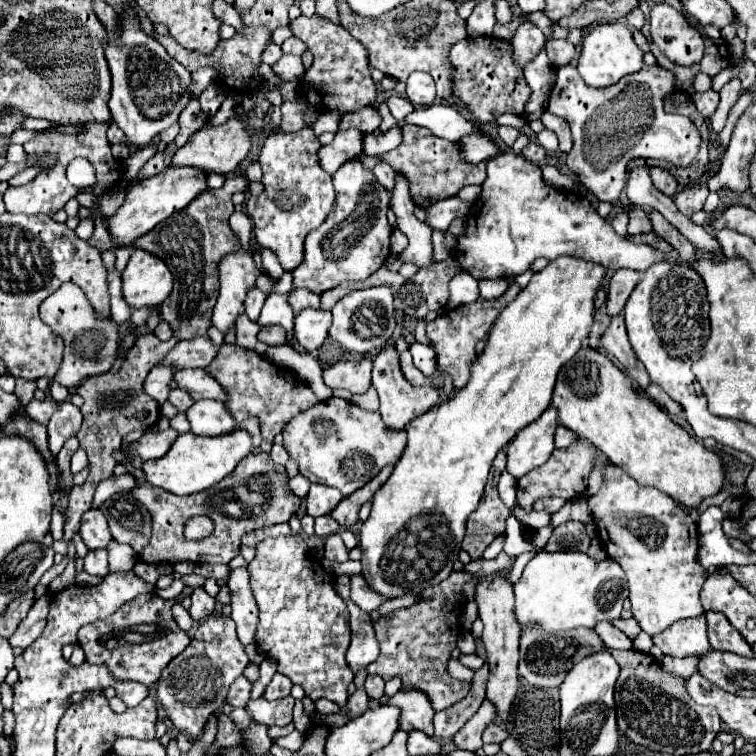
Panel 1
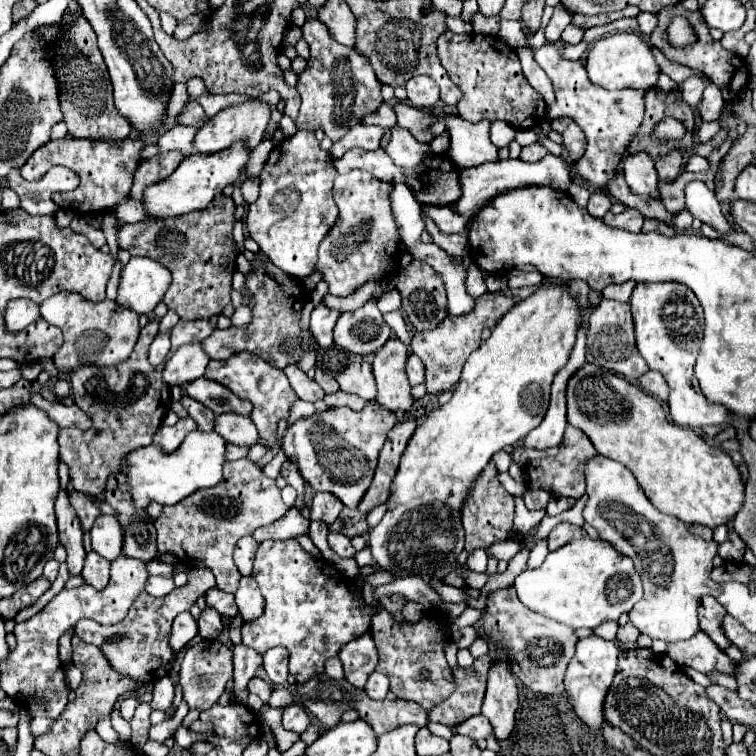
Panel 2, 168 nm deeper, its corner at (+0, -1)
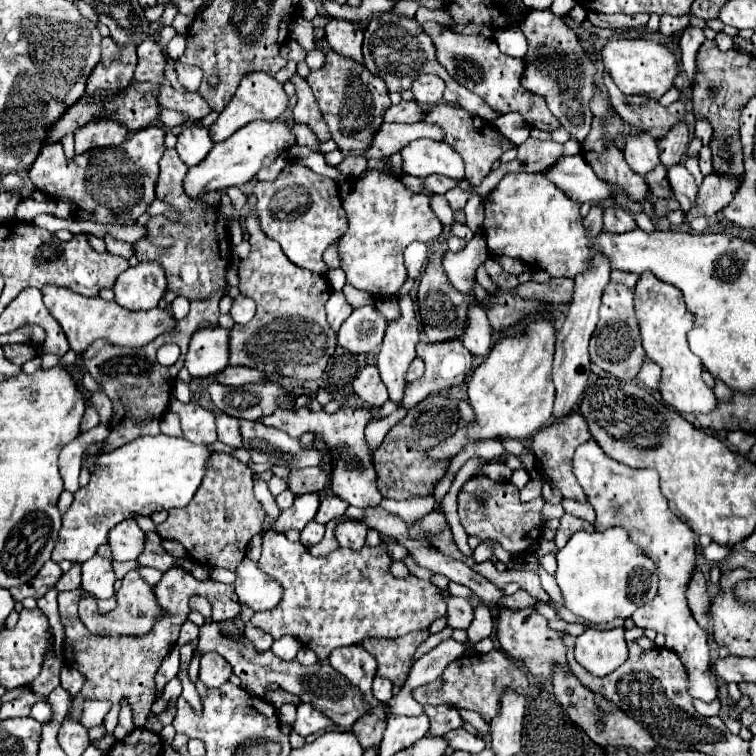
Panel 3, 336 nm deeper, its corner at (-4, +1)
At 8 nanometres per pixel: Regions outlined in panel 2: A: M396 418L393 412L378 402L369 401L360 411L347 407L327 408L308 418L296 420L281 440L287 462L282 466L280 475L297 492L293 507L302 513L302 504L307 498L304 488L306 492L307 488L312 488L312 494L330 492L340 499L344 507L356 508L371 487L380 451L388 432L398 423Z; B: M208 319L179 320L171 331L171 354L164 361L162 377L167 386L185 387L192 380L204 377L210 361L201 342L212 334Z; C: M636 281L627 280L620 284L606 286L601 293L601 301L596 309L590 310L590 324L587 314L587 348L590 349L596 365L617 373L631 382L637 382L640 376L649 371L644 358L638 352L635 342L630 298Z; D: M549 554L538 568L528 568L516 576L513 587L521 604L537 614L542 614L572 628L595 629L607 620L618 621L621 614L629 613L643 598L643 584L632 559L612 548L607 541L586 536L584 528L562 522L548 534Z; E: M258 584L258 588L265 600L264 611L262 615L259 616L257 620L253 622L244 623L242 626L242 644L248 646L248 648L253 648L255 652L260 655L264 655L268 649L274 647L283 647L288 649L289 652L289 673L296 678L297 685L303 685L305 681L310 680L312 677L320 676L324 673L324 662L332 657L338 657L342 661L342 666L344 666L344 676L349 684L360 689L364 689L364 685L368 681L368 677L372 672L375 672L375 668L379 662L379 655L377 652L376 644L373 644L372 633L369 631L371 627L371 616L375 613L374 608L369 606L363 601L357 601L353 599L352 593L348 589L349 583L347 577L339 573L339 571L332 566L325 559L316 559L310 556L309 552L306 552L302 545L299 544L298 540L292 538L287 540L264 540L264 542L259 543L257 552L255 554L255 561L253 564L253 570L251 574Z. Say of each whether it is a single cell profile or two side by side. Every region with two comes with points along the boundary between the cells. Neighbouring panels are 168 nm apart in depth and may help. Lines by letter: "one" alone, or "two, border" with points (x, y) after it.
A: two, border (287, 461), (292, 461), (297, 466), (300, 477), (307, 487)
B: two, border (200, 343), (198, 341), (183, 343), (171, 354)
C: two, border (601, 297), (615, 299), (629, 303)
D: two, border (585, 536), (572, 539), (549, 551)
E: two, border (368, 631), (366, 630), (348, 642), (338, 652), (337, 656)

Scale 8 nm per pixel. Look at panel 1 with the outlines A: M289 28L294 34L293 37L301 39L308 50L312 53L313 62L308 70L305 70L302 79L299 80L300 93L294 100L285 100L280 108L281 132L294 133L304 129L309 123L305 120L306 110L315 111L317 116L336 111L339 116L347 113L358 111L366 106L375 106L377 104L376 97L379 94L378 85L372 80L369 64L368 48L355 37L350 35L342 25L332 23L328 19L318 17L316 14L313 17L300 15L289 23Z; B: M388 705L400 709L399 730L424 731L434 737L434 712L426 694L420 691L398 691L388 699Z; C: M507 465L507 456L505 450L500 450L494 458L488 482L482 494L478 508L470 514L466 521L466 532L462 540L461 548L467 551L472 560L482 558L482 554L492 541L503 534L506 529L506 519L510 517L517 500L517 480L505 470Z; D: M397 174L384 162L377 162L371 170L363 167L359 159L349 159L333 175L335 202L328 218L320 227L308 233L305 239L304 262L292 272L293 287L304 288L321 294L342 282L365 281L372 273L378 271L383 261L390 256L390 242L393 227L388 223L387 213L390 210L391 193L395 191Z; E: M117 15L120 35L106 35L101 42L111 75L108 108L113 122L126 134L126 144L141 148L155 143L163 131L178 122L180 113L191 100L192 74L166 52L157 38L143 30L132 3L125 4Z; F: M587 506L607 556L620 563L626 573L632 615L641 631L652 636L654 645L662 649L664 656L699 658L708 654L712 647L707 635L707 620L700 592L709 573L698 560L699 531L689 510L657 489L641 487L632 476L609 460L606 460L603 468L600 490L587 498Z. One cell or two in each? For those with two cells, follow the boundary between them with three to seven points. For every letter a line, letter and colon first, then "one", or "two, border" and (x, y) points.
A: one
B: one
C: two, border (504, 469), (500, 473), (496, 488), (499, 496), (512, 508)
D: two, border (372, 169), (376, 181), (390, 194)
E: one
F: two, border (703, 614), (676, 620), (665, 630), (652, 636)

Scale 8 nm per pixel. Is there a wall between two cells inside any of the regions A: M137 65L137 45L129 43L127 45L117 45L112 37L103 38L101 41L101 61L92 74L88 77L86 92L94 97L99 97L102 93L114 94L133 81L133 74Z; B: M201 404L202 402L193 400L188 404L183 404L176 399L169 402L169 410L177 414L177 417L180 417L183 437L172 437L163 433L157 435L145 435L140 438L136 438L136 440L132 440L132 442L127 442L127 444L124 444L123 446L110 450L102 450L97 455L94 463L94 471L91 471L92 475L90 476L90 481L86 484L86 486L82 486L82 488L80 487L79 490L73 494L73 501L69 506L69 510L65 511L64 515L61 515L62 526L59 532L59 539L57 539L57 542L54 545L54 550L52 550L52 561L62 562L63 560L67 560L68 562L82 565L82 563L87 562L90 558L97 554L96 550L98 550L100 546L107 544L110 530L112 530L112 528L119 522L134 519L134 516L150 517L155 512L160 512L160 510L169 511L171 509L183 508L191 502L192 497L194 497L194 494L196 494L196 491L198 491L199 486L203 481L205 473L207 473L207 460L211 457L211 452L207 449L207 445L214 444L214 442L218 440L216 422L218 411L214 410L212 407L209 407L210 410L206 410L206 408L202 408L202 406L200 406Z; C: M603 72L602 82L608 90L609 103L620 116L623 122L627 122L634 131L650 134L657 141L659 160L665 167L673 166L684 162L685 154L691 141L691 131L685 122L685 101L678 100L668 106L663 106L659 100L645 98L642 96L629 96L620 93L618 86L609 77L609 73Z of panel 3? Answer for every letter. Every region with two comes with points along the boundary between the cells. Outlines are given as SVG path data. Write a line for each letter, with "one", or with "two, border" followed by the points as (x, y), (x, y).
A: one
B: two, border (182, 437), (192, 442), (202, 442), (206, 445)
C: two, border (683, 120), (678, 121), (657, 141)

